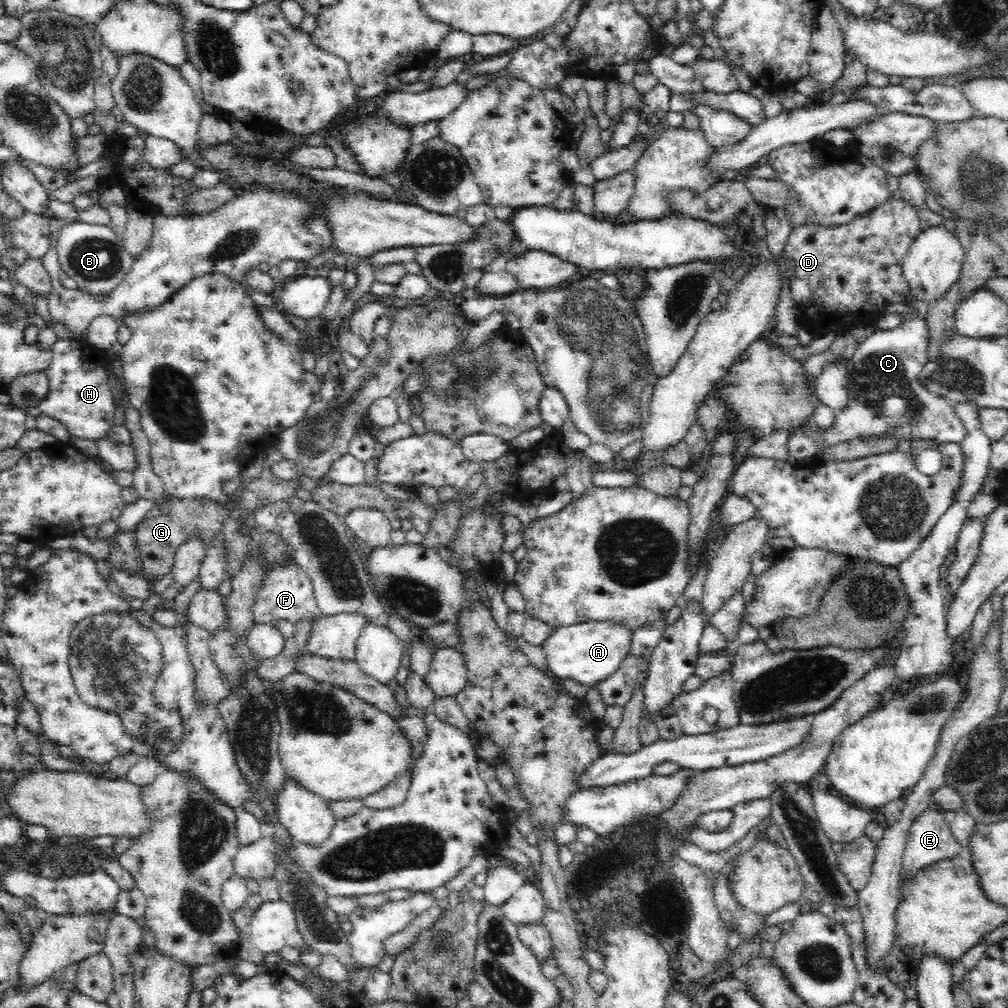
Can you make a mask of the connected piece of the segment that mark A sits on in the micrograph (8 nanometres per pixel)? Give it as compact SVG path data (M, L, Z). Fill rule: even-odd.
M592 621L553 629L542 644L548 668L558 677L575 678L587 686L610 676L630 656L632 628L628 624L614 621Z

